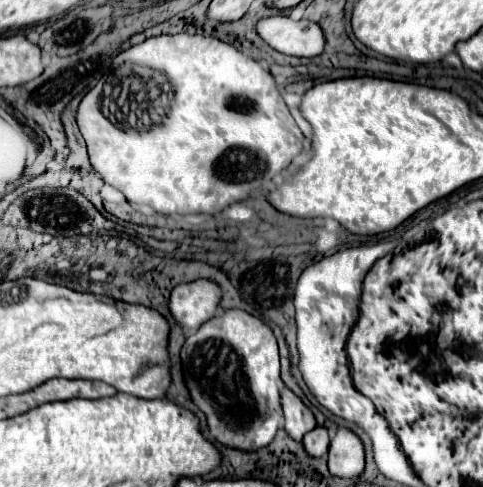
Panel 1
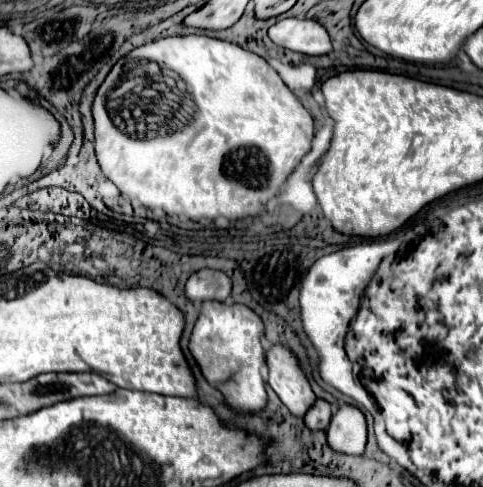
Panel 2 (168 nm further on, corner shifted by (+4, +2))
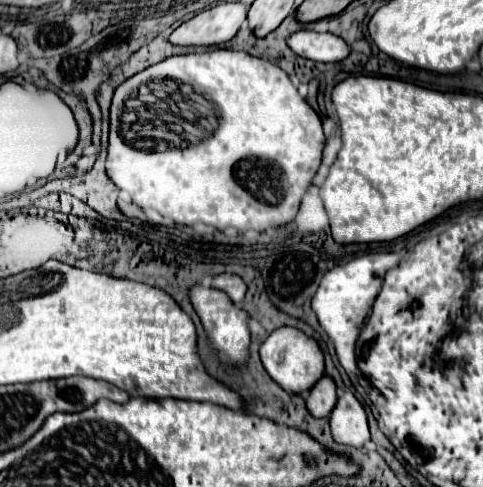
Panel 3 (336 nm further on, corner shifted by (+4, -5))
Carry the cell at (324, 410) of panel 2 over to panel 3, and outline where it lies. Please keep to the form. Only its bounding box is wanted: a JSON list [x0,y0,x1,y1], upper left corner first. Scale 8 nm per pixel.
[307,377,337,419]

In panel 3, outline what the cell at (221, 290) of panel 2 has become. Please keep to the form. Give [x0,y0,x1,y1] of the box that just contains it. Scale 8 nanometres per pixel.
[211,273,247,305]

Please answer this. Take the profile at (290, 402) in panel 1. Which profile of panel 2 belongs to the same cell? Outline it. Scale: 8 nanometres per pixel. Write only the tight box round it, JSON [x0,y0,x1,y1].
[265,344,315,416]

